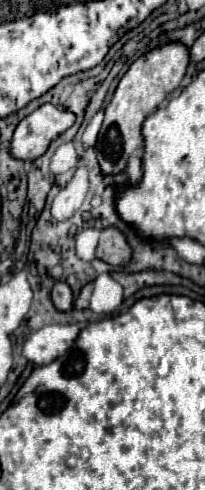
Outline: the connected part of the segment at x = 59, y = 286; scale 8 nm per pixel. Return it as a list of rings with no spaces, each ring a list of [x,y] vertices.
[[[57,282],[51,290],[51,300],[55,304],[55,308],[59,312],[69,312],[73,310],[73,294],[71,294],[71,288],[65,284],[65,282]]]

